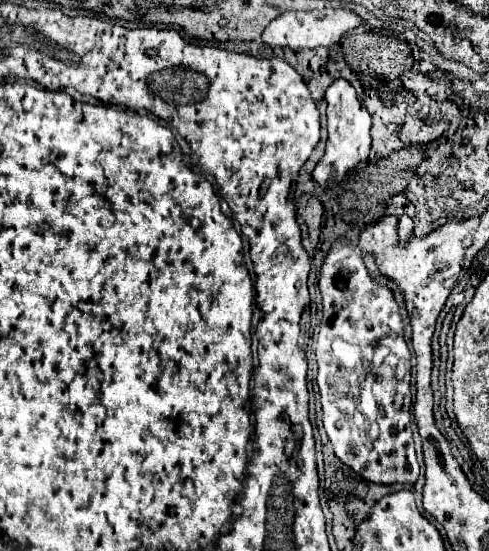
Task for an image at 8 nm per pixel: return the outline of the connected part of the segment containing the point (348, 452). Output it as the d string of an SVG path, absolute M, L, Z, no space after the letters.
M337 241L333 243L329 255L323 261L321 267L321 279L319 279L319 291L323 297L323 317L321 317L321 329L317 337L317 385L321 391L321 407L323 407L323 427L329 435L329 441L333 445L335 455L351 467L357 475L371 483L407 483L415 485L419 479L419 463L415 457L415 447L413 447L413 435L411 435L411 401L403 401L403 405L397 409L393 403L393 391L385 393L383 385L373 383L373 393L377 401L377 421L369 421L359 411L359 401L361 401L361 391L365 387L365 381L371 373L373 365L373 351L383 339L399 339L401 331L401 315L399 307L393 301L393 293L385 285L377 285L365 265L357 249L349 245L349 241Z

